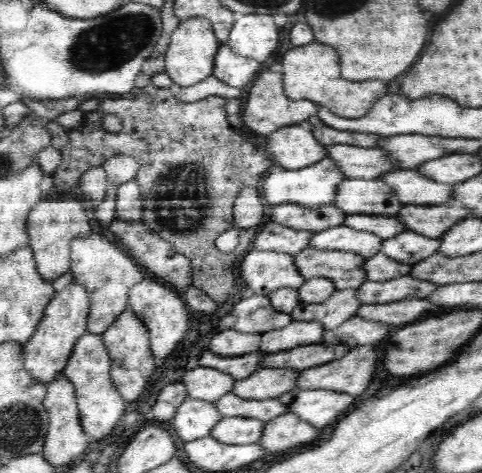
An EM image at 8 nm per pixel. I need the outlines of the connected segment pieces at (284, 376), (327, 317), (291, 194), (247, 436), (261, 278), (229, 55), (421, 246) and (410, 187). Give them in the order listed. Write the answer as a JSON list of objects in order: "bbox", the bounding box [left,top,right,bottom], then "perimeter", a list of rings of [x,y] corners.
[{"bbox":[230,368,301,400],"perimeter":[[[260,368],[248,378],[237,380],[230,392],[245,400],[276,398],[294,389],[301,376],[301,370],[292,368]]]},{"bbox":[290,289,362,330],"perimeter":[[[357,289],[334,291],[324,302],[306,304],[300,301],[290,312],[294,321],[318,320],[324,325],[324,330],[336,328],[362,306],[362,301],[356,299]]]},{"bbox":[260,157,347,207],"perimeter":[[[328,157],[314,165],[296,170],[288,170],[274,163],[267,177],[264,178],[260,196],[266,199],[266,204],[272,206],[284,203],[296,203],[303,207],[330,205],[338,196],[339,186],[347,180],[342,167],[334,159]]]},{"bbox":[209,417,266,444],"perimeter":[[[222,417],[209,435],[226,444],[252,444],[259,442],[266,424],[266,421],[254,417]]]},{"bbox":[236,250,304,295],"perimeter":[[[252,250],[242,263],[236,266],[237,275],[244,278],[246,288],[254,294],[269,295],[280,287],[300,288],[304,275],[300,274],[295,256],[270,250]]]},{"bbox":[212,45,262,88],"perimeter":[[[221,45],[215,56],[215,69],[212,75],[236,88],[244,88],[256,79],[262,63],[255,58],[248,58],[236,54],[228,45]]]},{"bbox":[379,230,442,266],"perimeter":[[[406,230],[396,236],[383,239],[383,245],[380,246],[379,252],[397,262],[410,263],[414,266],[428,256],[441,251],[442,242],[441,237],[428,238],[427,235]]]},{"bbox":[382,168,458,205],"perimeter":[[[398,168],[394,173],[382,177],[384,183],[390,184],[395,194],[404,205],[439,205],[448,203],[455,195],[458,184],[435,182],[434,179],[420,174],[416,168]]]}]

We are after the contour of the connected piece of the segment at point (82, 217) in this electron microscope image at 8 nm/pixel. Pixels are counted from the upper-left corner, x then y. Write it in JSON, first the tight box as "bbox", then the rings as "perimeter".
{"bbox":[27,195,92,283],"perimeter":[[[56,195],[56,198],[44,197],[27,218],[27,233],[29,236],[29,249],[33,251],[33,258],[36,262],[38,272],[46,281],[52,283],[56,278],[60,278],[62,274],[66,274],[71,267],[71,242],[76,238],[88,238],[92,234],[92,226],[90,226],[90,207],[86,206],[82,198],[70,195]]]}

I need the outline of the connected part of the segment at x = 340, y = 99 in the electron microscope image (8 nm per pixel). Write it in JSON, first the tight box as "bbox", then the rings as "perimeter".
{"bbox":[278,44,388,118],"perimeter":[[[308,44],[302,48],[294,48],[285,52],[278,67],[283,76],[284,92],[292,100],[308,98],[318,105],[330,109],[333,114],[344,118],[361,118],[374,106],[376,100],[388,92],[384,80],[365,80],[352,82],[341,74],[341,58],[332,46],[324,44]]]}

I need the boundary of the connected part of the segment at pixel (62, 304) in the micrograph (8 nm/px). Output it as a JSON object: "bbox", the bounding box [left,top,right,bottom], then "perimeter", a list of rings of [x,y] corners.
{"bbox":[22,282,89,385],"perimeter":[[[71,282],[61,291],[56,292],[55,297],[48,302],[44,316],[36,328],[36,332],[27,344],[22,347],[24,353],[24,368],[30,376],[46,385],[55,380],[67,365],[76,341],[87,333],[87,320],[89,313],[88,291]]]}

